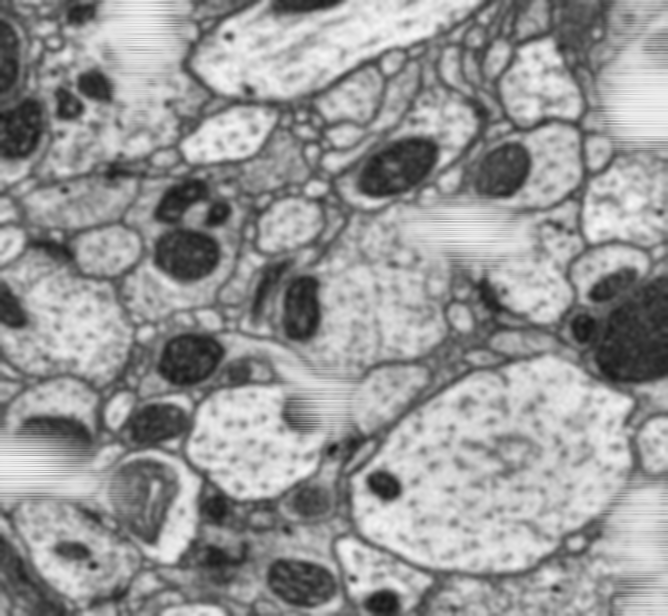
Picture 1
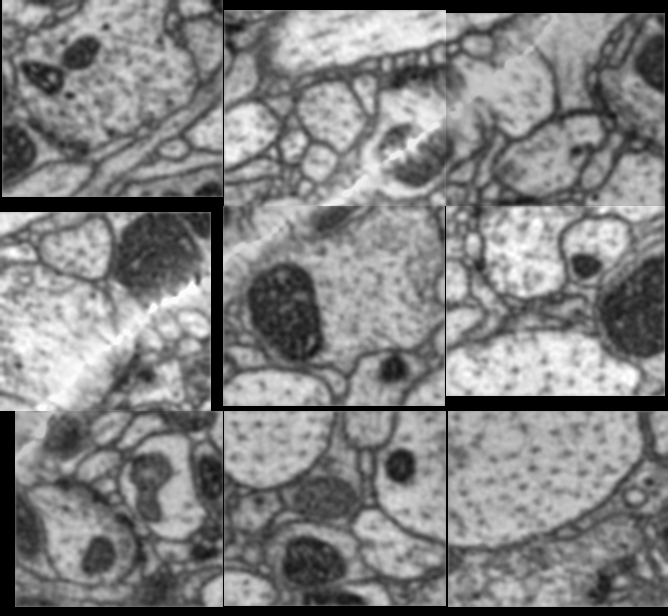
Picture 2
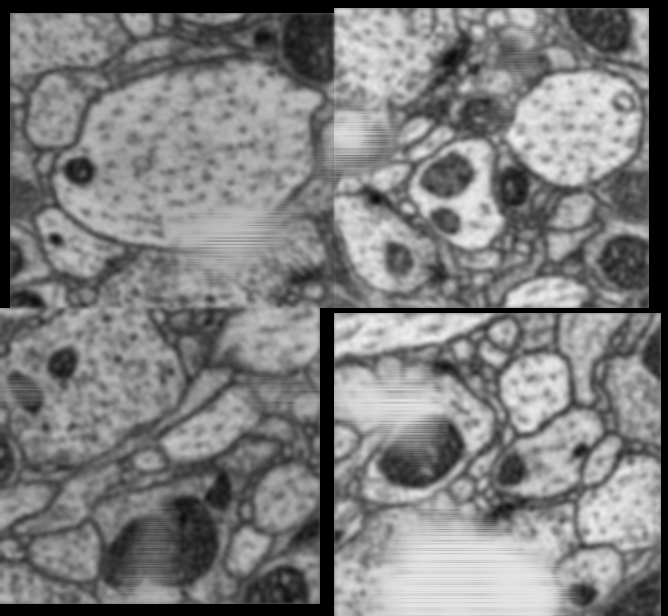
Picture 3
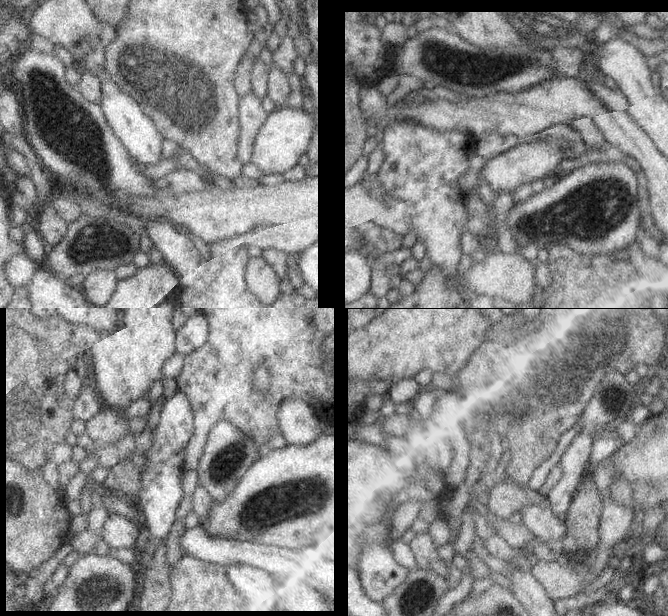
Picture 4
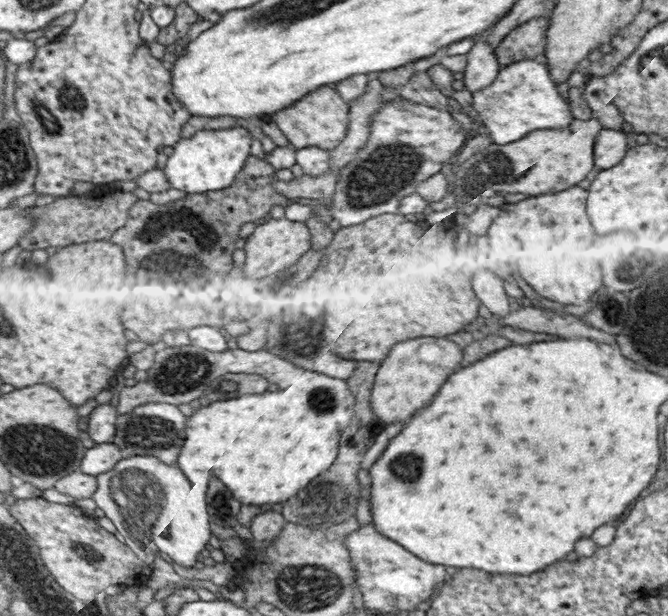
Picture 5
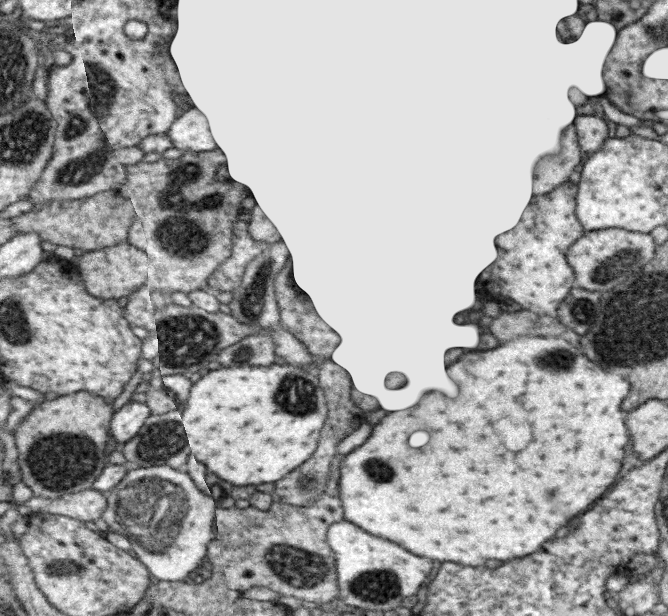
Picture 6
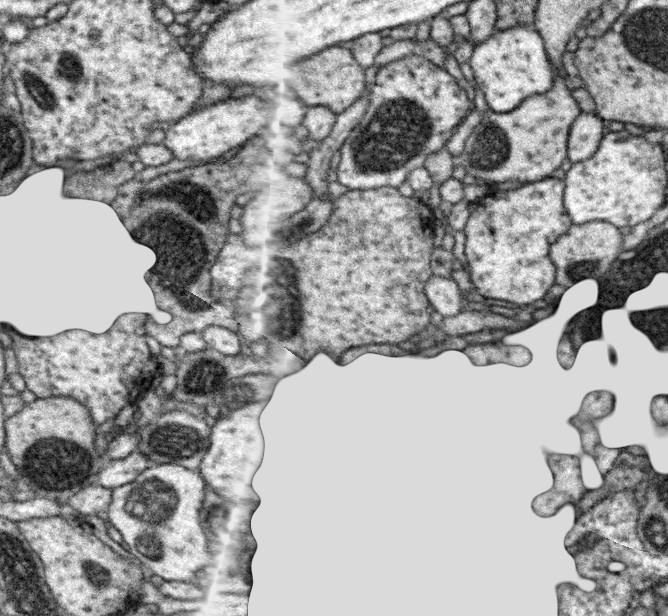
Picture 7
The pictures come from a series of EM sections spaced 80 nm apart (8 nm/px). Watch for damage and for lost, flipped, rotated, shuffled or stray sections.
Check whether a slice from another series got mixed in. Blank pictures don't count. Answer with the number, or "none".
4

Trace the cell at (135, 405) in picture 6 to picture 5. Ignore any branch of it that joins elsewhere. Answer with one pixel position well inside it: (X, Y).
(103, 424)

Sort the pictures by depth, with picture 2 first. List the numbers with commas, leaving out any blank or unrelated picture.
2, 3, 7, 5, 1, 6

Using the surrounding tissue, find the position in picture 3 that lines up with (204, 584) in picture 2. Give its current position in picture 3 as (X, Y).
(510, 289)

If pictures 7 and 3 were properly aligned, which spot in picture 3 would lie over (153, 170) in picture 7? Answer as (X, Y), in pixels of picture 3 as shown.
(142, 479)

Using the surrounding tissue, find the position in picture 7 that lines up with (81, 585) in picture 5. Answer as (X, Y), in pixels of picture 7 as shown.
(85, 603)

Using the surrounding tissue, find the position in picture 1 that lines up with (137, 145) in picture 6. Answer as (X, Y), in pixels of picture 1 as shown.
(142, 162)

